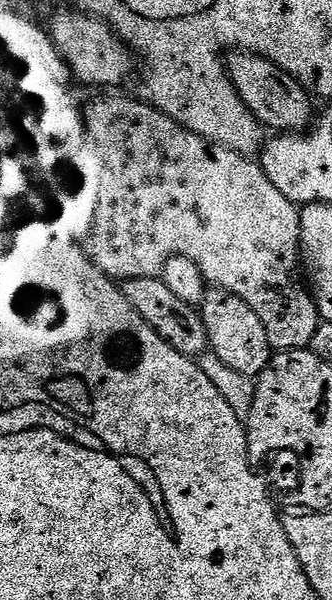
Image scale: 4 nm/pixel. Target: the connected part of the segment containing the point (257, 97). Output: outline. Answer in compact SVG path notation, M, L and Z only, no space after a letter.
M230 52L224 58L224 70L229 82L234 86L240 100L249 108L263 127L271 126L274 132L297 129L306 118L311 95L293 78L286 74L275 62L249 52Z

